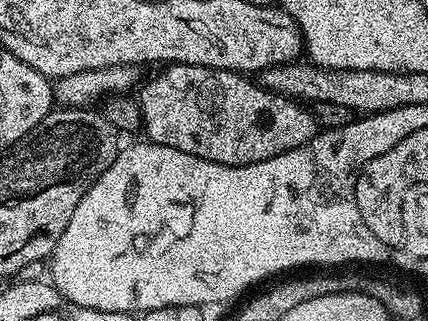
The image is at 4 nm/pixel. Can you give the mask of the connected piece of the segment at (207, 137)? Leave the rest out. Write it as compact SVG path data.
M170 63L157 71L160 72L148 84L144 83L139 88L140 95L138 94L142 131L143 134L148 134L145 136L149 143L161 143L170 149L182 149L182 153L190 153L206 161L233 167L266 161L290 149L298 149L298 145L310 141L317 134L315 114L307 106L286 95L267 91L259 82L252 80L251 83L247 74L185 63Z

